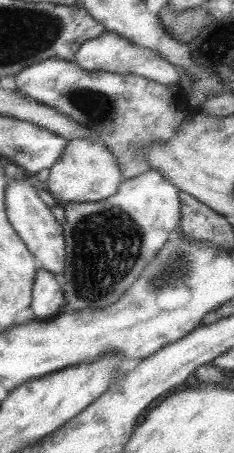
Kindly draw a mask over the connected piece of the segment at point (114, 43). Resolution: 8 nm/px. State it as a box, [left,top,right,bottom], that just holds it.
[73,31,179,89]

